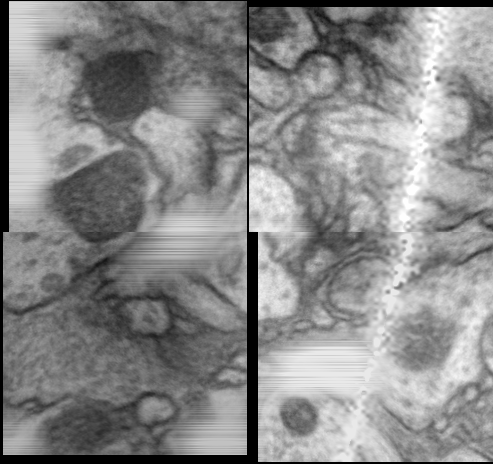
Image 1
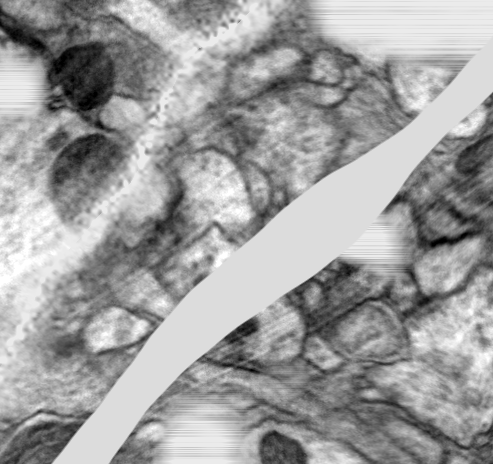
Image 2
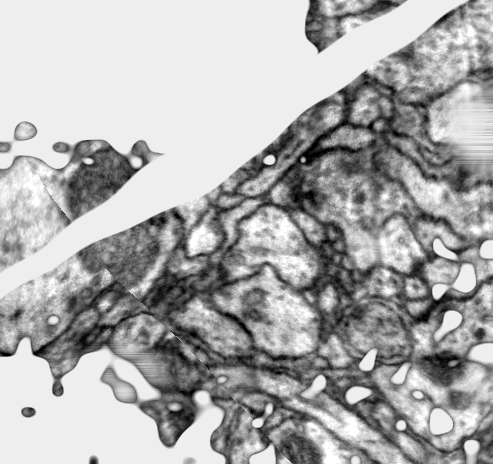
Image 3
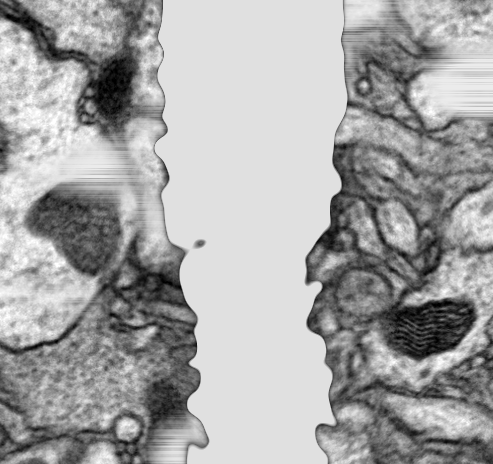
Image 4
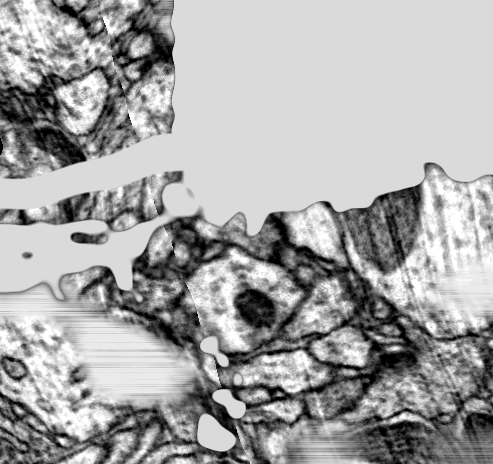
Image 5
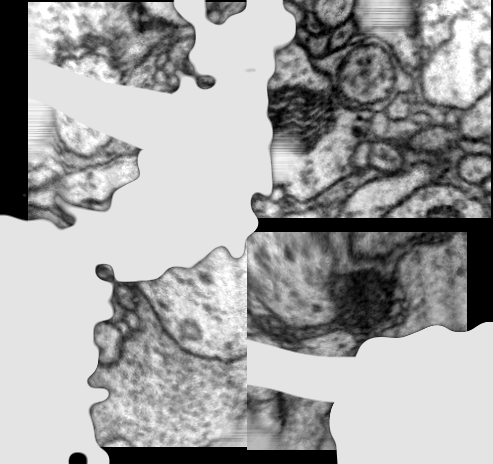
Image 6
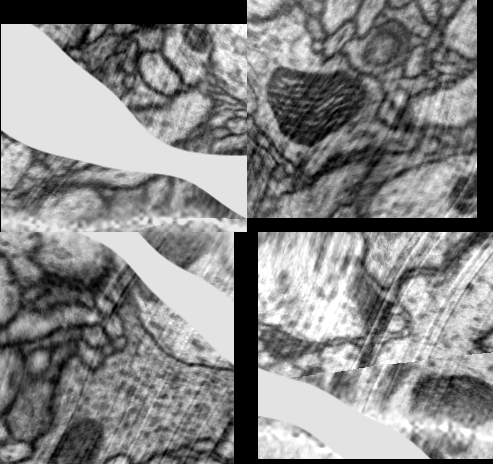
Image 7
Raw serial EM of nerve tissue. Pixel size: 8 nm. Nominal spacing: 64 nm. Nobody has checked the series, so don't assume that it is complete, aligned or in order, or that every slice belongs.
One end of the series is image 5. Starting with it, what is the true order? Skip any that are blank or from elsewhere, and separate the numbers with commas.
5, 2, 3, 1, 6, 4, 7

